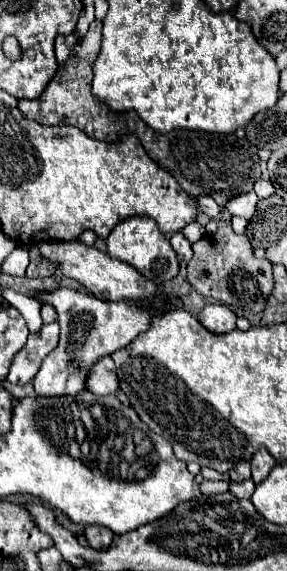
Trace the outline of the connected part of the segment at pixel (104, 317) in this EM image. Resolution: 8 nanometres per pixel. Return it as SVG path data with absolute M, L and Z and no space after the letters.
M59 288L55 292L45 292L41 294L41 298L47 302L47 304L53 304L57 314L59 314L59 326L61 326L61 338L59 338L59 346L43 360L39 372L35 374L33 378L33 384L35 384L35 392L37 396L75 396L77 392L81 392L85 388L85 376L87 376L87 368L97 362L101 356L111 356L115 350L121 350L125 348L137 334L145 332L145 328L151 324L151 320L159 314L165 314L175 302L177 298L167 298L165 296L159 296L163 298L161 304L157 304L153 298L147 300L147 302L135 302L135 300L115 300L115 302L107 302L107 300L99 300L87 292L77 292L77 290L71 290L71 288Z

